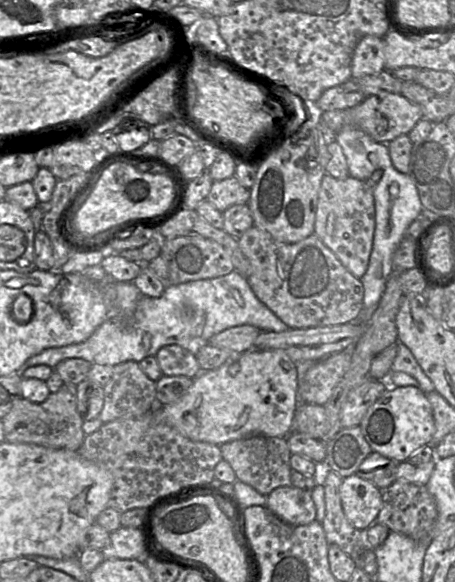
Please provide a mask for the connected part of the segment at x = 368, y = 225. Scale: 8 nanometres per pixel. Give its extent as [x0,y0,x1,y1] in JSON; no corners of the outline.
[314,170,382,278]

